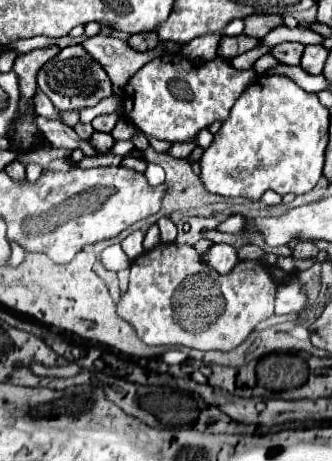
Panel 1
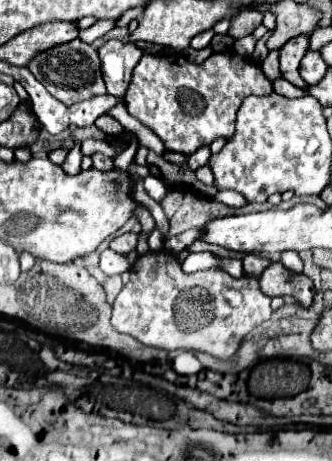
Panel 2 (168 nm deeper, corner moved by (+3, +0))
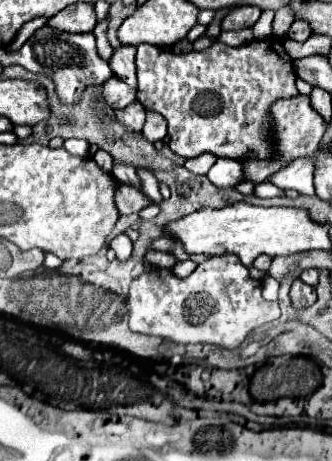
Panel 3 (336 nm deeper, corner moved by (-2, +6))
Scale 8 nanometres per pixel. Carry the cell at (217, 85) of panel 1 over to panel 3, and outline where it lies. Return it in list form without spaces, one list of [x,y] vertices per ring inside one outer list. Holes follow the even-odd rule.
[[[268,37],[268,41],[254,39],[252,43],[240,47],[230,47],[226,43],[216,41],[204,51],[190,51],[180,55],[172,51],[160,51],[154,45],[138,45],[136,67],[136,101],[142,103],[146,111],[156,111],[168,121],[168,147],[184,159],[198,157],[200,153],[238,159],[242,157],[242,153],[246,153],[246,149],[258,149],[258,153],[266,153],[266,145],[262,145],[260,139],[262,123],[266,123],[266,105],[270,105],[270,101],[276,99],[298,95],[294,87],[294,61],[284,51],[282,41],[276,37]]]

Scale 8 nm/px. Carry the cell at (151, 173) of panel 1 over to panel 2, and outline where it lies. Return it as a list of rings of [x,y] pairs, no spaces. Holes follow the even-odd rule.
[[[153,175],[145,177],[145,191],[147,191],[147,193],[149,193],[149,197],[151,197],[151,199],[155,199],[157,203],[161,203],[161,201],[165,199],[165,195],[167,195],[165,183],[163,183],[161,179],[153,177]]]

